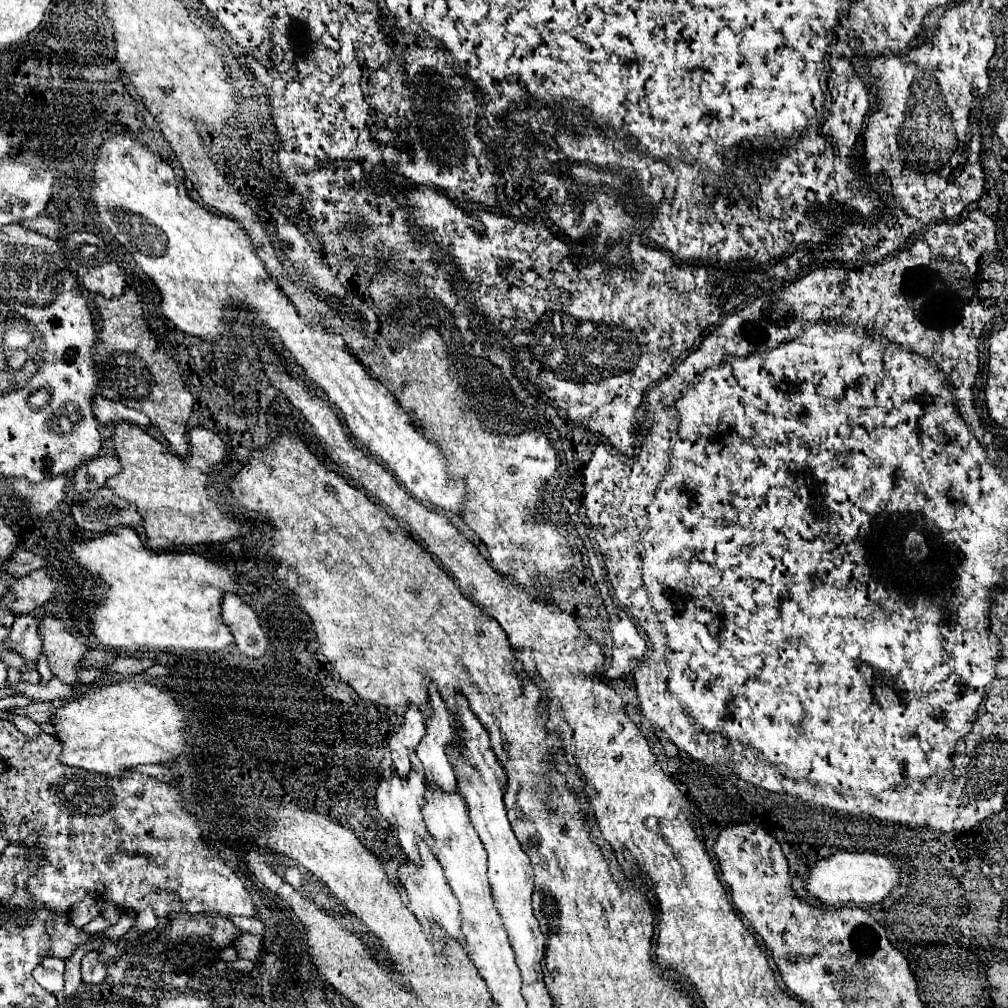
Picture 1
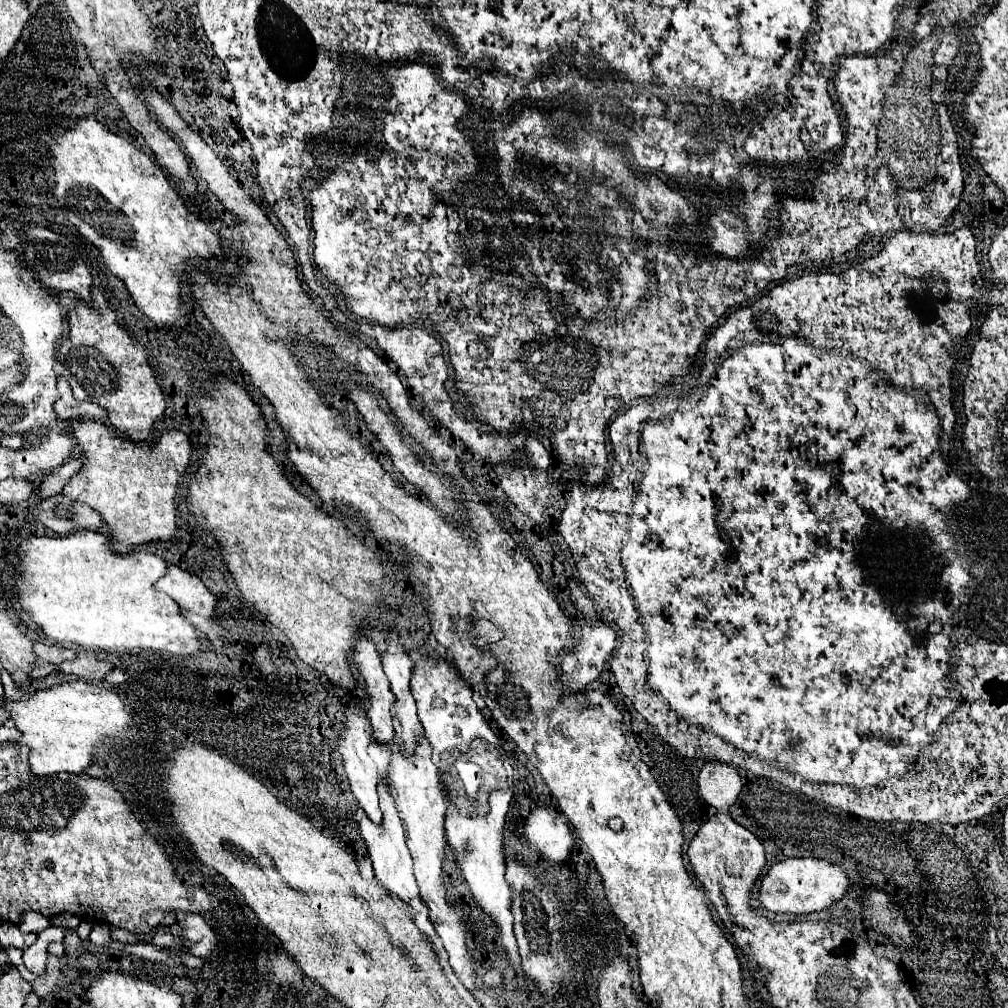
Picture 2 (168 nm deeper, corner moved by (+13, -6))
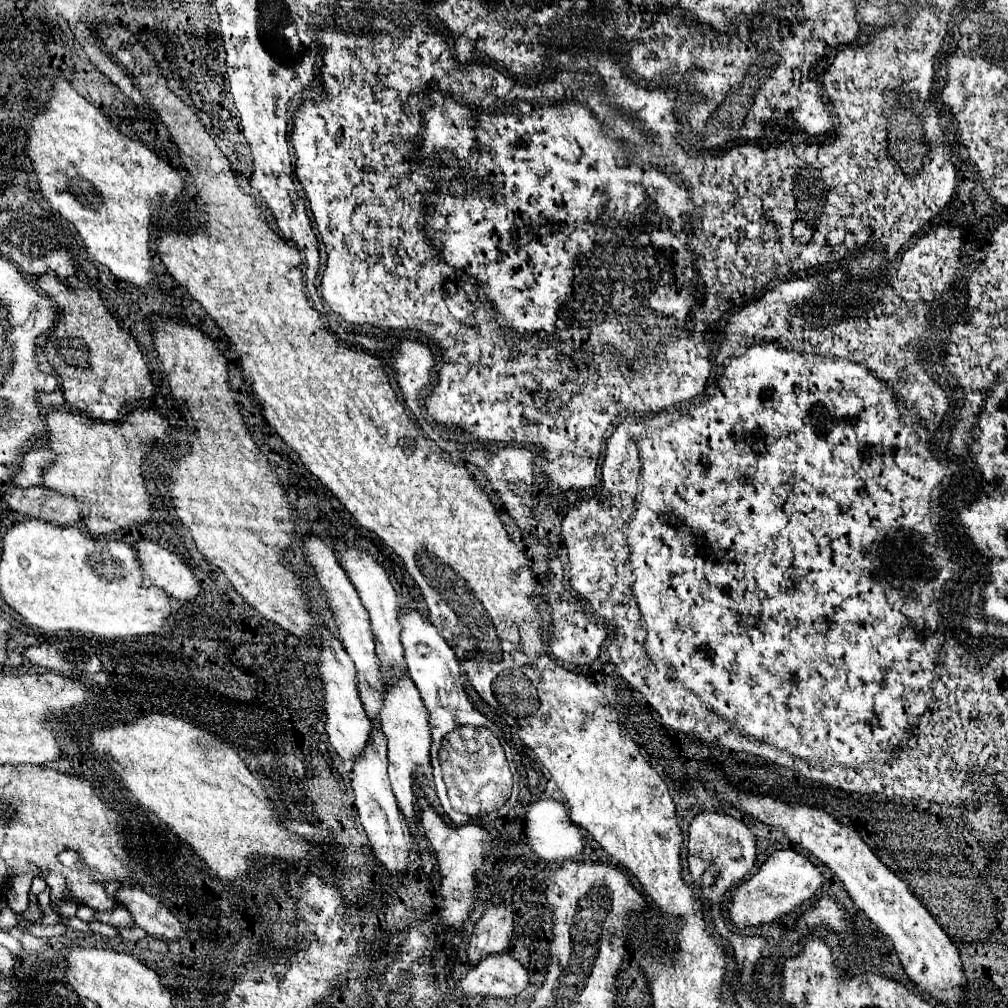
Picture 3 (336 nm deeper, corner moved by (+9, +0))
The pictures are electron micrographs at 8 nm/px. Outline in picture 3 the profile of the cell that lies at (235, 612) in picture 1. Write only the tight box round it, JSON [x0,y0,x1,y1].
[135,540,201,602]

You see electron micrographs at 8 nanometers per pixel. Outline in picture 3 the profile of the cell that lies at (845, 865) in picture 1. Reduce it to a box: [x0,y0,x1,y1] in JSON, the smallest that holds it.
[729,850,825,928]

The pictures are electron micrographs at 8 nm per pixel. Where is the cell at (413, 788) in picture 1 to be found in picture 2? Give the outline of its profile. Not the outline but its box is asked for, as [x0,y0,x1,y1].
[339,706,389,824]

